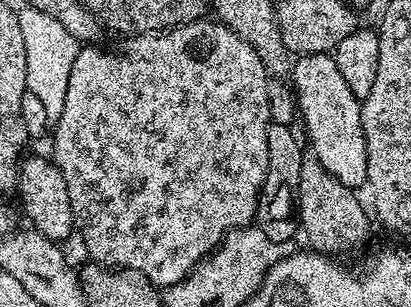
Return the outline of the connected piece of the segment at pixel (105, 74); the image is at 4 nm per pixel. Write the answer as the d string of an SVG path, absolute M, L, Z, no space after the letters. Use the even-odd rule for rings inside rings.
M198 20L196 22L188 22L185 26L177 26L174 30L158 32L156 34L129 36L124 39L124 42L125 47L122 50L104 50L104 45L101 44L85 44L78 49L77 55L75 56L75 64L71 64L71 76L67 80L67 100L63 104L63 112L59 116L59 120L51 130L51 138L53 134L53 154L51 153L51 161L63 172L63 180L67 180L67 192L71 196L75 230L78 235L81 233L81 238L85 241L85 250L93 257L90 259L94 263L106 268L138 270L139 272L143 272L143 276L147 276L154 286L168 288L188 277L190 272L202 260L208 258L221 245L221 241L225 239L229 231L248 227L257 217L257 198L261 194L261 185L265 182L265 173L267 172L267 132L269 131L270 124L269 109L267 108L267 84L269 83L270 75L267 73L263 63L259 60L259 56L255 56L251 44L247 44L238 34L231 32L226 26L221 25L216 20Z

